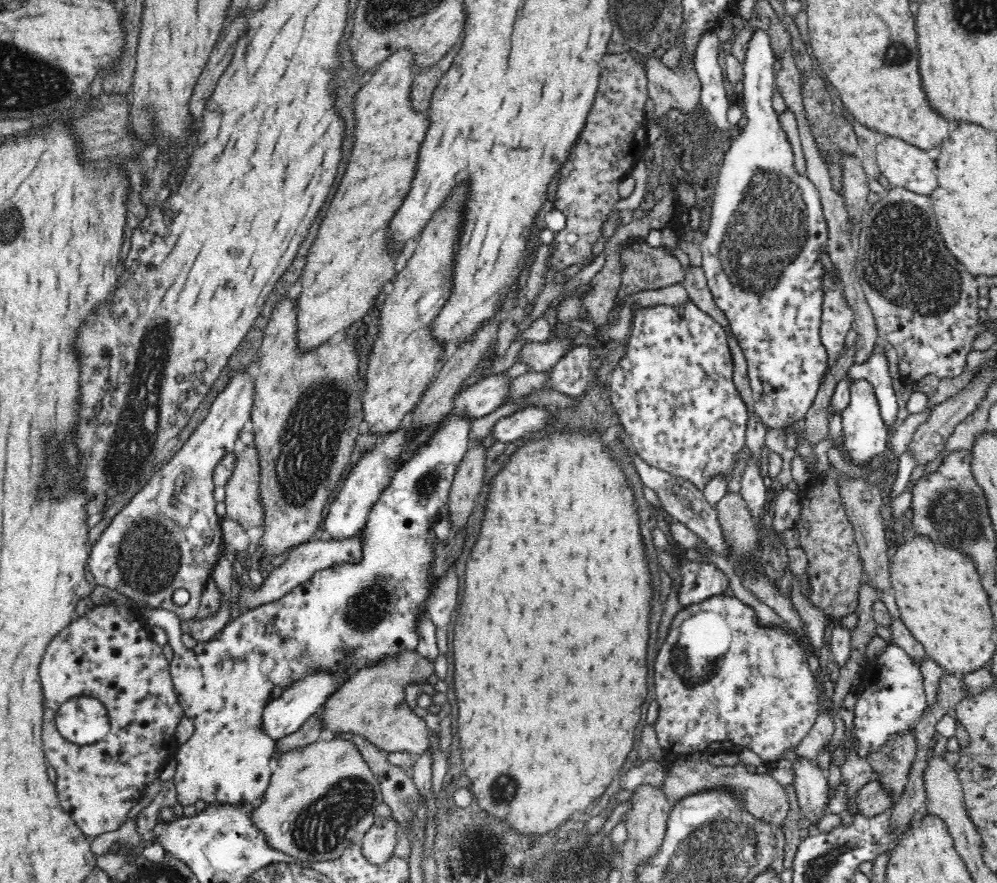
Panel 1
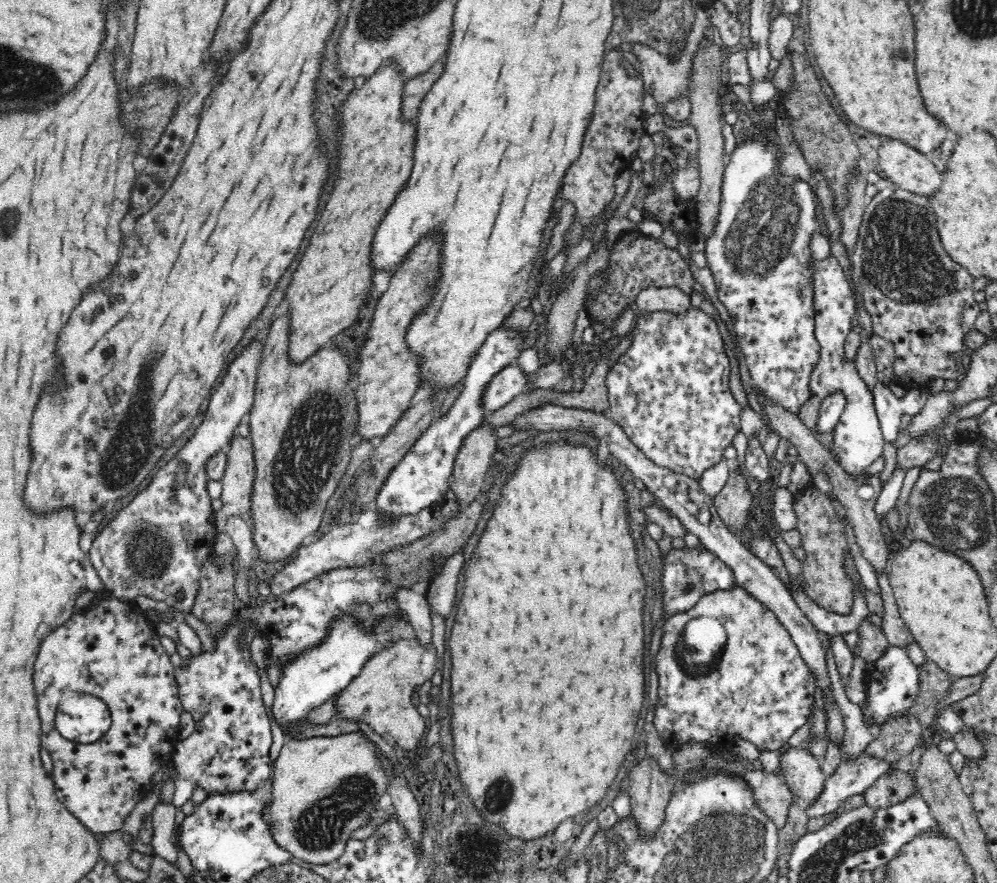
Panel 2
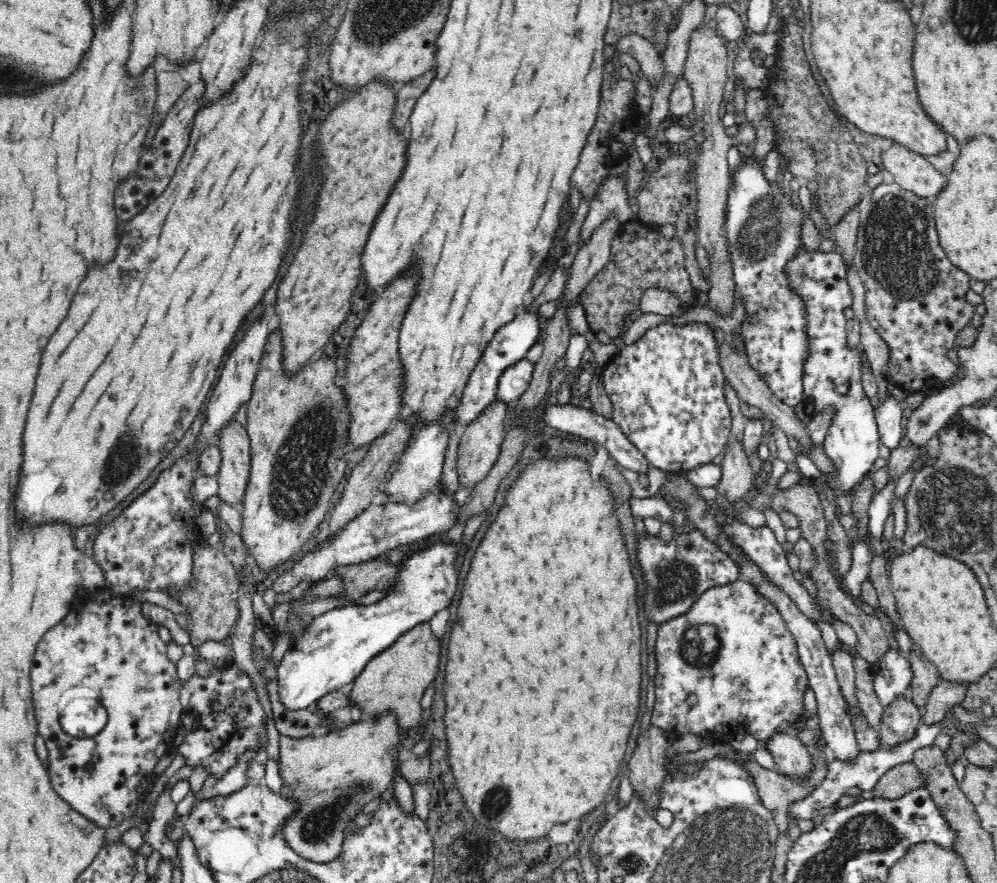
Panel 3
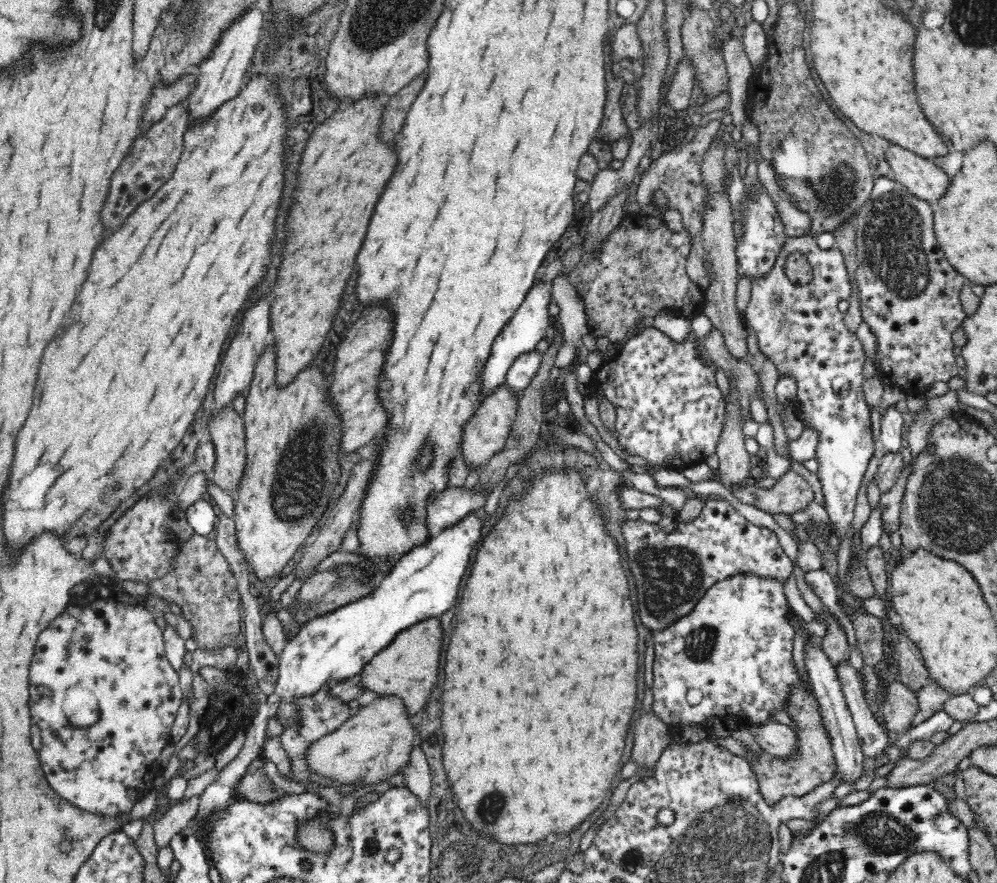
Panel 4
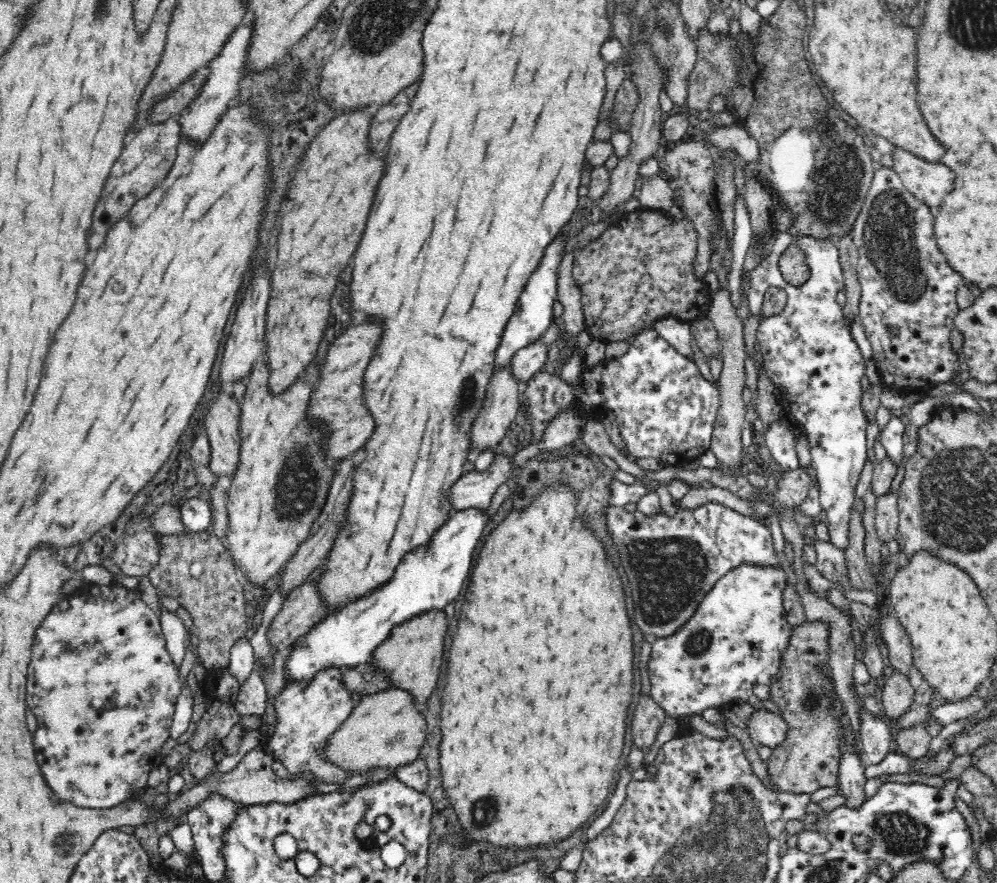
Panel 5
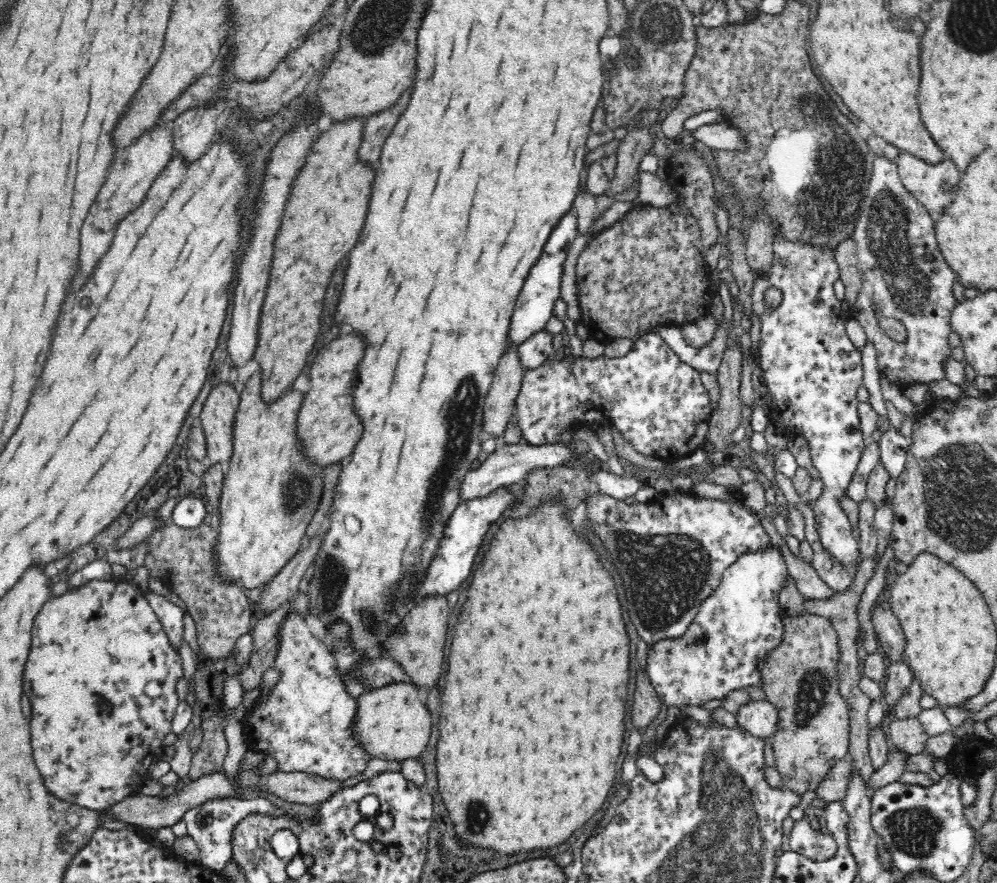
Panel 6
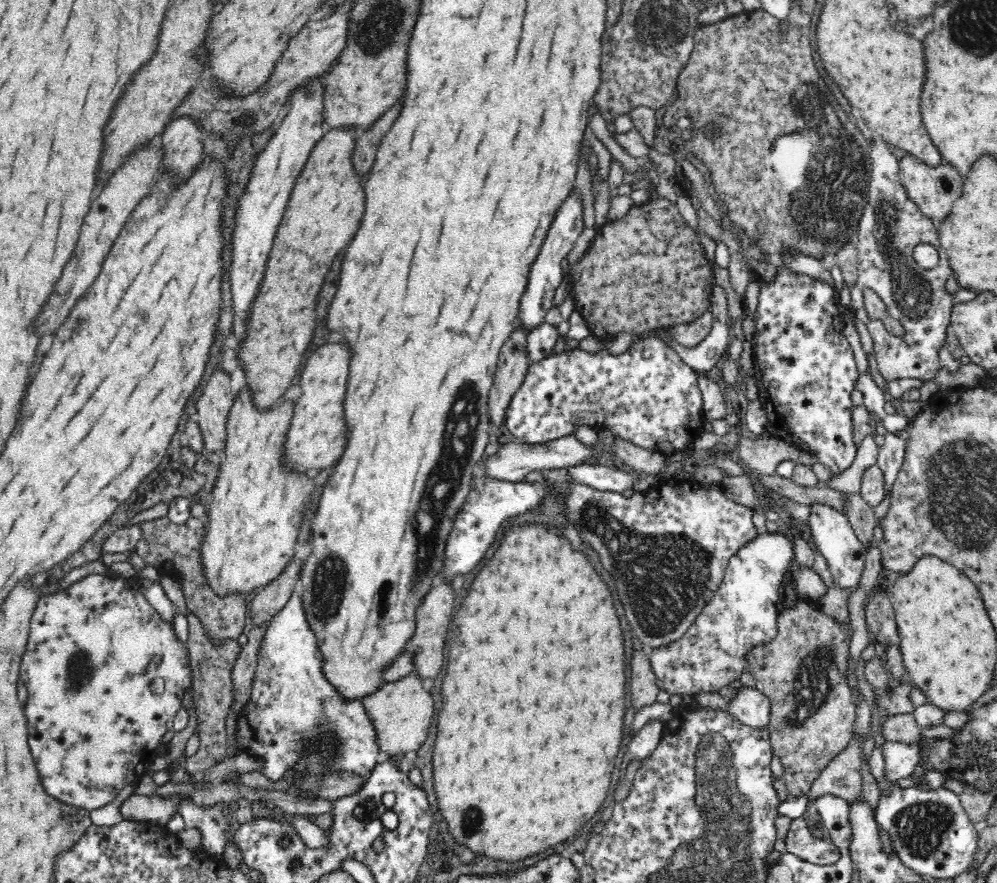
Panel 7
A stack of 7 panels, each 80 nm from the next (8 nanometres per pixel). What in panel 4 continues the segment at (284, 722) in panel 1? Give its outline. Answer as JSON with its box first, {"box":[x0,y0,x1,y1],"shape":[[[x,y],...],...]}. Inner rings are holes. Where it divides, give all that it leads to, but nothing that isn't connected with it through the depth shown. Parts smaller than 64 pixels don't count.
{"box":[197,513,482,819],"shape":[[[471,513],[466,515],[449,529],[436,533],[426,545],[415,546],[401,556],[373,593],[332,610],[332,612],[320,614],[303,624],[298,634],[286,643],[279,656],[278,684],[275,686],[274,693],[268,696],[267,703],[258,706],[258,714],[247,724],[248,734],[244,746],[239,754],[219,772],[216,780],[203,790],[200,808],[197,812],[198,817],[206,819],[209,813],[222,811],[229,806],[228,802],[235,796],[235,788],[245,777],[249,764],[260,757],[259,752],[263,751],[263,746],[267,741],[268,721],[275,717],[281,699],[298,702],[302,698],[312,698],[324,686],[334,686],[334,684],[346,682],[348,678],[359,676],[364,665],[368,664],[378,652],[384,650],[403,630],[409,629],[417,622],[440,616],[446,610],[450,610],[452,604],[456,604],[460,580],[468,570],[470,554],[472,554],[472,548],[476,548],[480,528],[482,528],[482,520]]]}

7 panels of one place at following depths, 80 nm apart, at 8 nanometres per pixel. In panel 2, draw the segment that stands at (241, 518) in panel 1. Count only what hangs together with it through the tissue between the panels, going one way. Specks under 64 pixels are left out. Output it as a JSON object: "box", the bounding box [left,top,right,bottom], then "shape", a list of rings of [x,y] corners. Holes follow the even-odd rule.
{"box":[215,436,256,532],"shape":[[[233,436],[227,453],[226,476],[222,477],[221,499],[223,507],[215,513],[215,527],[224,532],[231,516],[252,519],[253,484],[256,479],[253,444],[250,438]]]}

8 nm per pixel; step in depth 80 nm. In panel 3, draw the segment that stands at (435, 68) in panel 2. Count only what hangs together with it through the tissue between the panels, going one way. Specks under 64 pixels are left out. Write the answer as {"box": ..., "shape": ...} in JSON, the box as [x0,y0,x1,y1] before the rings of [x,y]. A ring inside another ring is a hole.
{"box":[391,67,435,130],"shape":[[[435,67],[426,71],[422,76],[398,86],[394,116],[391,122],[397,130],[407,130],[410,122],[410,112],[413,111],[418,97],[430,86],[435,77]]]}

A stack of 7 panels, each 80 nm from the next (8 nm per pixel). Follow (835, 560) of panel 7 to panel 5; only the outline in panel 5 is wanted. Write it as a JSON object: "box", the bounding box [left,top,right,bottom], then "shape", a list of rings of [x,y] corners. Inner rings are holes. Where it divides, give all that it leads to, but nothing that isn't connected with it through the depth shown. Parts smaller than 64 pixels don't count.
{"box":[748,231,869,551],"shape":[[[778,231],[774,233],[774,238],[770,258],[754,268],[749,276],[748,312],[759,318],[757,341],[767,376],[776,387],[783,388],[783,397],[779,398],[780,406],[788,414],[794,415],[798,428],[809,442],[811,466],[818,475],[819,500],[822,516],[828,524],[829,541],[845,551],[856,486],[868,456],[866,426],[869,420],[861,405],[863,388],[860,383],[866,372],[866,363],[851,334],[851,326],[846,323],[843,308],[836,301],[838,292],[845,290],[839,250],[826,239],[792,237],[789,233]],[[770,286],[783,288],[787,293],[787,302],[780,313],[764,316],[761,313],[763,296]]]}

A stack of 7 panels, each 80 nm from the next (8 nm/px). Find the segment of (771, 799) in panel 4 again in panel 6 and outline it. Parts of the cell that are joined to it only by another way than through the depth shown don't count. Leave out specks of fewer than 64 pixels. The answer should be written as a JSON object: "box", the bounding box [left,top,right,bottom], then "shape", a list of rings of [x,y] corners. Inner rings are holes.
{"box":[759,611,849,795],"shape":[[[804,611],[797,617],[783,617],[784,638],[772,651],[767,659],[759,664],[762,673],[762,683],[767,701],[778,712],[779,722],[774,734],[772,746],[774,747],[775,769],[781,776],[783,788],[792,793],[803,795],[805,792],[815,791],[831,768],[849,755],[849,715],[842,695],[838,693],[840,680],[836,664],[840,658],[838,650],[838,635],[832,623],[825,618],[808,614]]]}

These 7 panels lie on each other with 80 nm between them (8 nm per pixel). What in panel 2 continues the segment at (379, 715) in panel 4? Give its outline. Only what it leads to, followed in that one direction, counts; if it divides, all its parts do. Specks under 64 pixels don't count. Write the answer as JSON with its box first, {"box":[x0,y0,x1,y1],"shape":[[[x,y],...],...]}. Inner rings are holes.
{"box":[263,734,388,864],"shape":[[[358,734],[287,740],[275,761],[271,798],[263,809],[264,823],[268,825],[274,843],[305,863],[330,864],[340,858],[352,832],[365,828],[378,800],[387,792],[388,781],[382,767],[376,763],[376,750],[366,736]]]}

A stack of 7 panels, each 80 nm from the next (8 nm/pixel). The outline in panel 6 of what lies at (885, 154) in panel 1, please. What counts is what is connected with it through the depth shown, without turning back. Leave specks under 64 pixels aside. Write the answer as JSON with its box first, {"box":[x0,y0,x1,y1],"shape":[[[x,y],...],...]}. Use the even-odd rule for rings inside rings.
{"box":[895,149,960,218],"shape":[[[898,149],[895,161],[902,184],[918,200],[929,214],[936,218],[942,214],[946,204],[954,198],[952,192],[958,188],[960,174],[952,162],[928,164],[925,160]]]}

